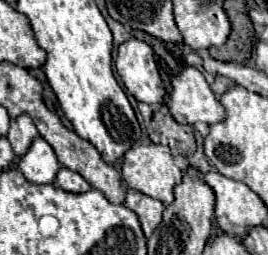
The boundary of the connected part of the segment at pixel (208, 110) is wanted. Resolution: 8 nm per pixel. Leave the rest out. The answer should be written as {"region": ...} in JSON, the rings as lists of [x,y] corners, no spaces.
{"region":[[[184,68],[180,76],[172,80],[168,110],[178,124],[190,126],[196,122],[216,124],[226,116],[222,104],[216,100],[202,72],[196,68]]]}

